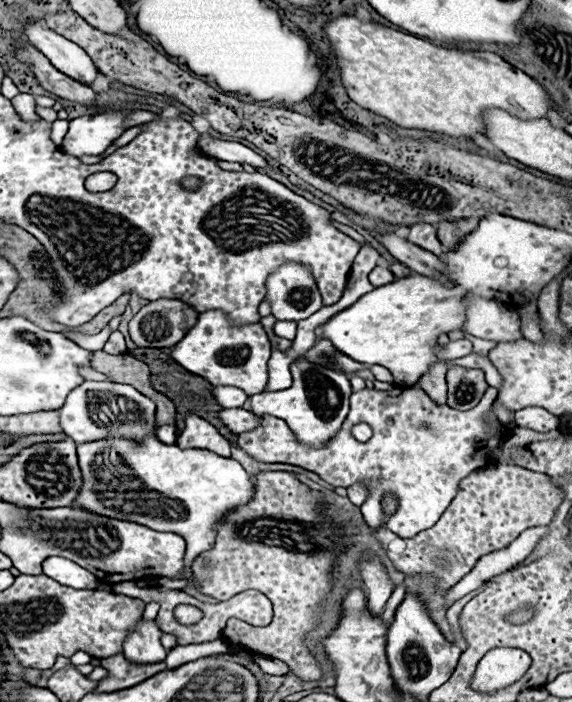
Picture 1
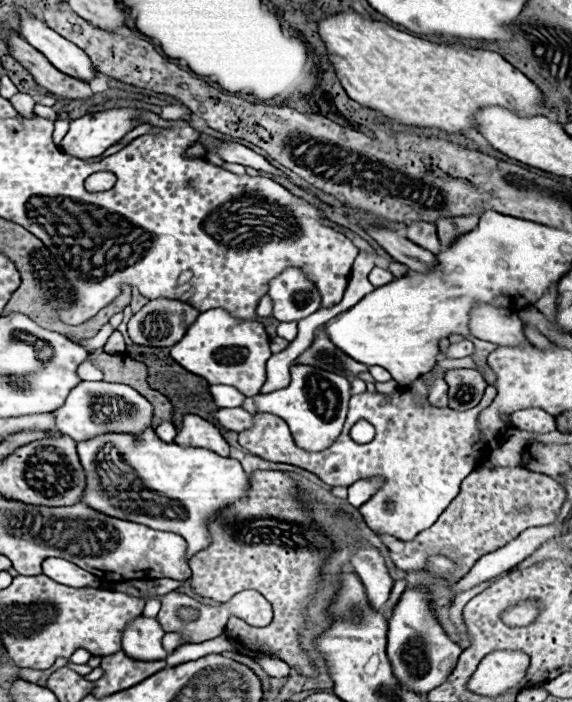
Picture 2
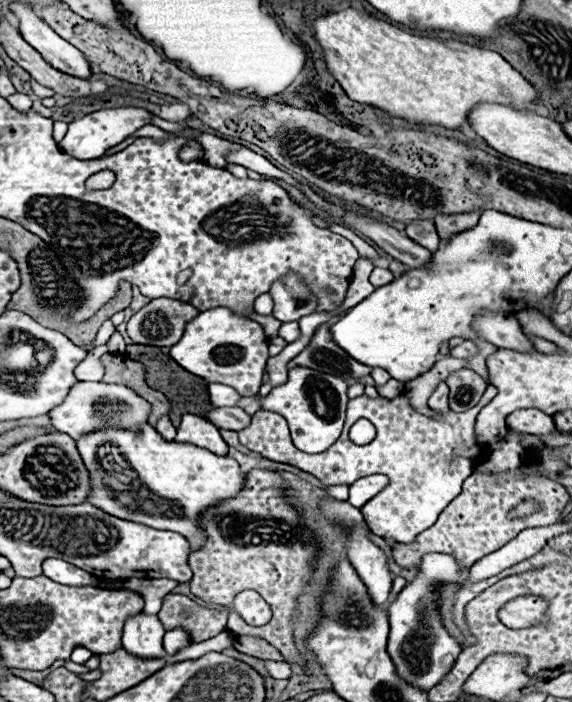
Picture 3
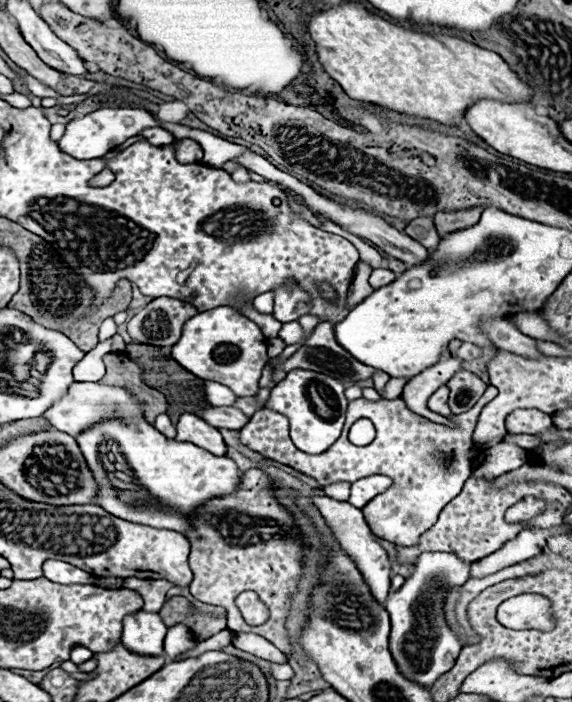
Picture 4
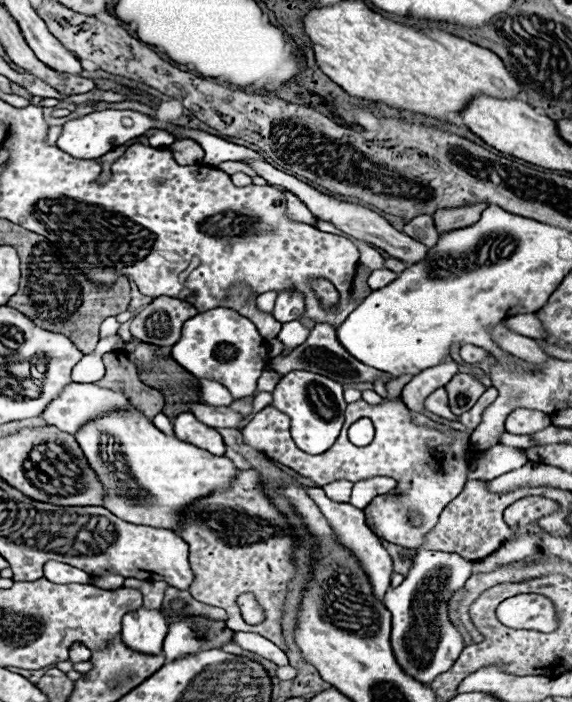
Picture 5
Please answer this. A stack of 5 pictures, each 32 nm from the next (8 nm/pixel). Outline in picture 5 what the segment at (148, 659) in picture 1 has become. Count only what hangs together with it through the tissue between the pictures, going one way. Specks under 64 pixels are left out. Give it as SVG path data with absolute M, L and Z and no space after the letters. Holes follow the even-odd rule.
M138 608L122 620L122 640L128 648L140 654L162 654L162 642L168 632L168 624L160 610Z

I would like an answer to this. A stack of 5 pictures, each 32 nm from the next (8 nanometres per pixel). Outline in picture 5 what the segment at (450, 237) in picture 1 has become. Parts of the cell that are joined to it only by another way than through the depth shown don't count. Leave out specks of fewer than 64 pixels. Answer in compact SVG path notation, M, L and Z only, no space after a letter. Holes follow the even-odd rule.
M472 204L466 208L444 208L444 210L436 210L434 214L434 222L440 234L450 232L450 230L458 230L458 228L466 228L470 224L476 224L480 220L482 210L488 204Z

